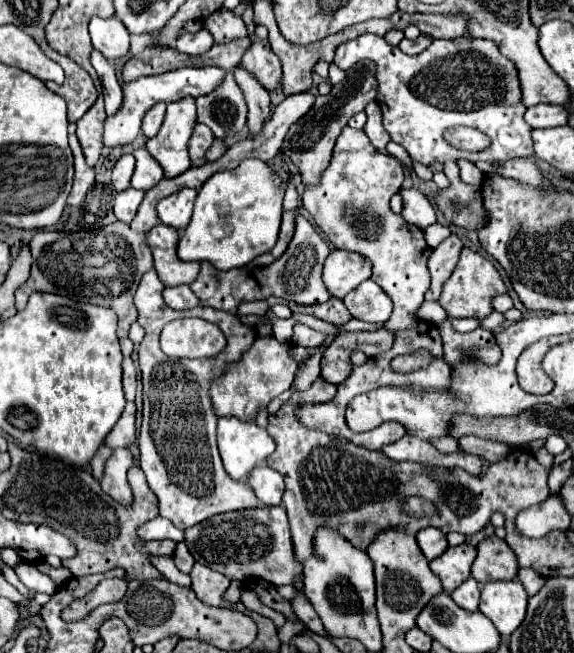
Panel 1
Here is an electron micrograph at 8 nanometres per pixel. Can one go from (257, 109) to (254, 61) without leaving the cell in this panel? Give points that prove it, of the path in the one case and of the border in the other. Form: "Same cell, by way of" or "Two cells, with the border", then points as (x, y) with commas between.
Two cells, with the border (240, 65), (242, 65), (246, 70), (253, 72), (254, 76), (256, 76), (256, 78), (262, 83), (262, 86), (266, 88), (267, 91), (269, 91)

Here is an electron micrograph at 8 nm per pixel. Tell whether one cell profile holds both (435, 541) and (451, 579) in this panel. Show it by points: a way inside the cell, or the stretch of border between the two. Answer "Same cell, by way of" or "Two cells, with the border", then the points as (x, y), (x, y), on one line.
Two cells, with the border (429, 561), (434, 560), (434, 558), (438, 558), (438, 556), (440, 556), (440, 554), (443, 554), (444, 550), (447, 550), (449, 547)

